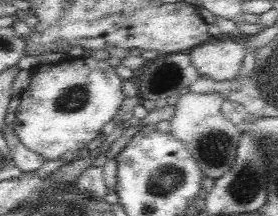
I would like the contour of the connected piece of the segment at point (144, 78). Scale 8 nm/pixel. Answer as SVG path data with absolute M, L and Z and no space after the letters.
M186 52L168 53L157 55L152 60L147 60L136 74L138 96L141 99L167 99L174 104L180 95L188 92L189 86L200 79L197 68L190 62L189 54Z

